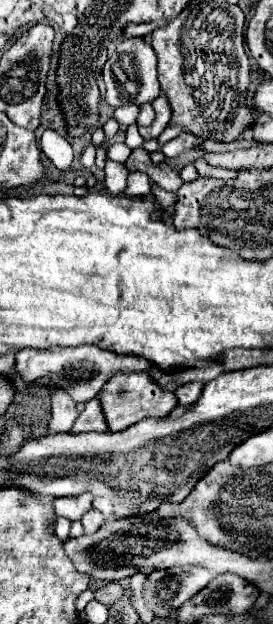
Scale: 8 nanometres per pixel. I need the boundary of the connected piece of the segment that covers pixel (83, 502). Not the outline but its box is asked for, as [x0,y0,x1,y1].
[52,492,92,520]

